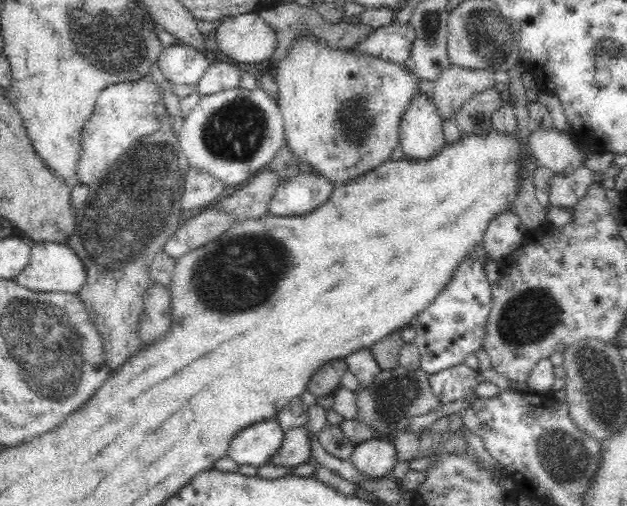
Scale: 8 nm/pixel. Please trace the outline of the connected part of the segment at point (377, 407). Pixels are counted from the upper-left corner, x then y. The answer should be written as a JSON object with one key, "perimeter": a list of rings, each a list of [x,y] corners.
{"perimeter":[[[397,367],[381,370],[373,383],[364,389],[361,385],[355,389],[355,415],[354,419],[364,423],[373,430],[373,437],[394,441],[399,432],[411,430],[411,421],[420,415],[431,411],[439,411],[442,403],[435,397],[428,380],[429,374],[420,367],[414,370]]]}

